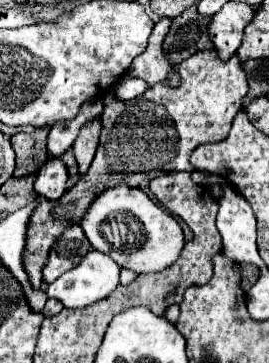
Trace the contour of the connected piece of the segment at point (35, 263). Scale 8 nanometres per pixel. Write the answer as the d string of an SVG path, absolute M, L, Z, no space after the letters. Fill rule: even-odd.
M197 51L177 65L175 73L179 75L179 87L157 83L131 101L121 101L113 93L103 97L103 131L89 171L75 187L65 191L63 197L55 201L43 199L31 215L23 263L33 287L41 287L43 267L55 239L59 239L67 227L81 223L83 215L101 191L115 185L139 187L141 183L173 171L193 171L189 163L191 151L197 145L223 141L227 137L231 121L241 109L241 99L249 89L239 59L233 55L227 63L223 63L215 51Z

